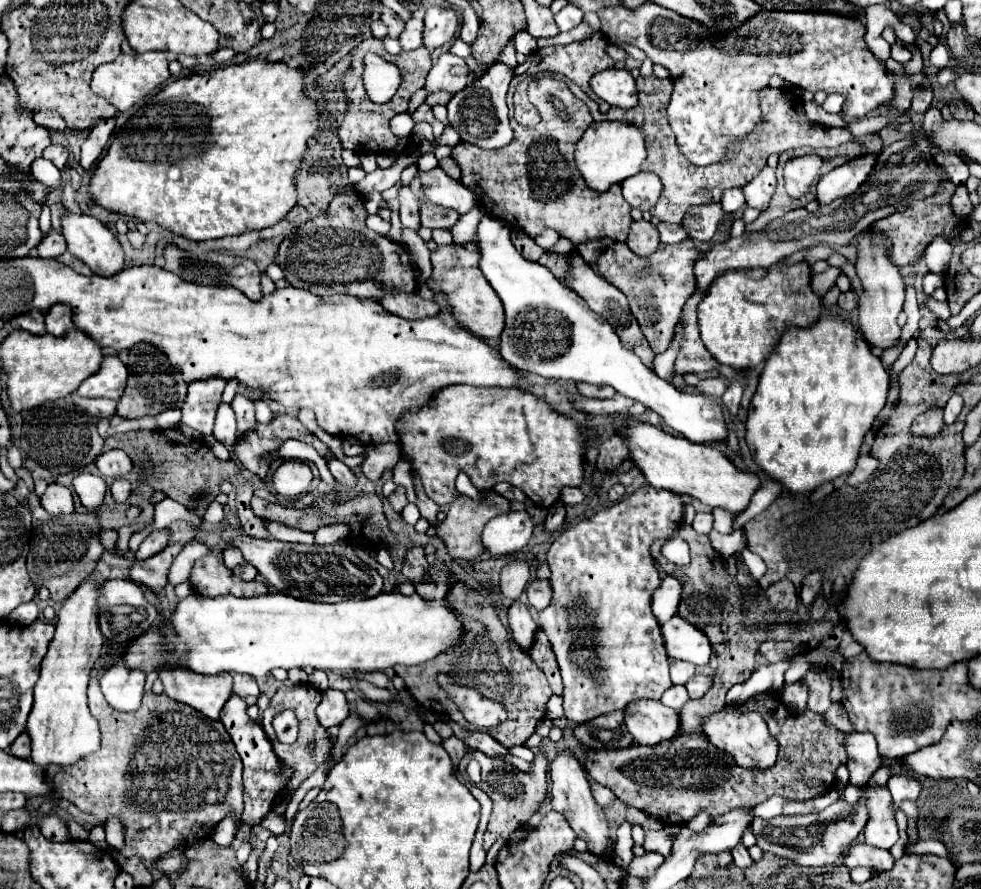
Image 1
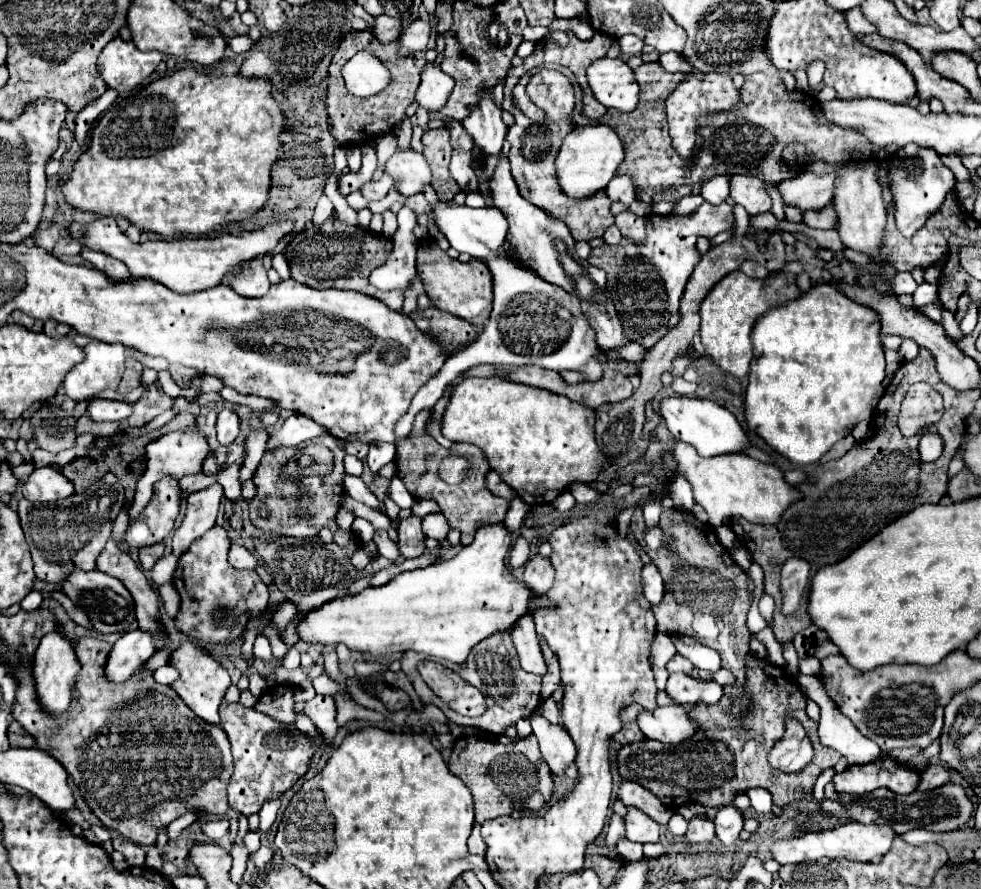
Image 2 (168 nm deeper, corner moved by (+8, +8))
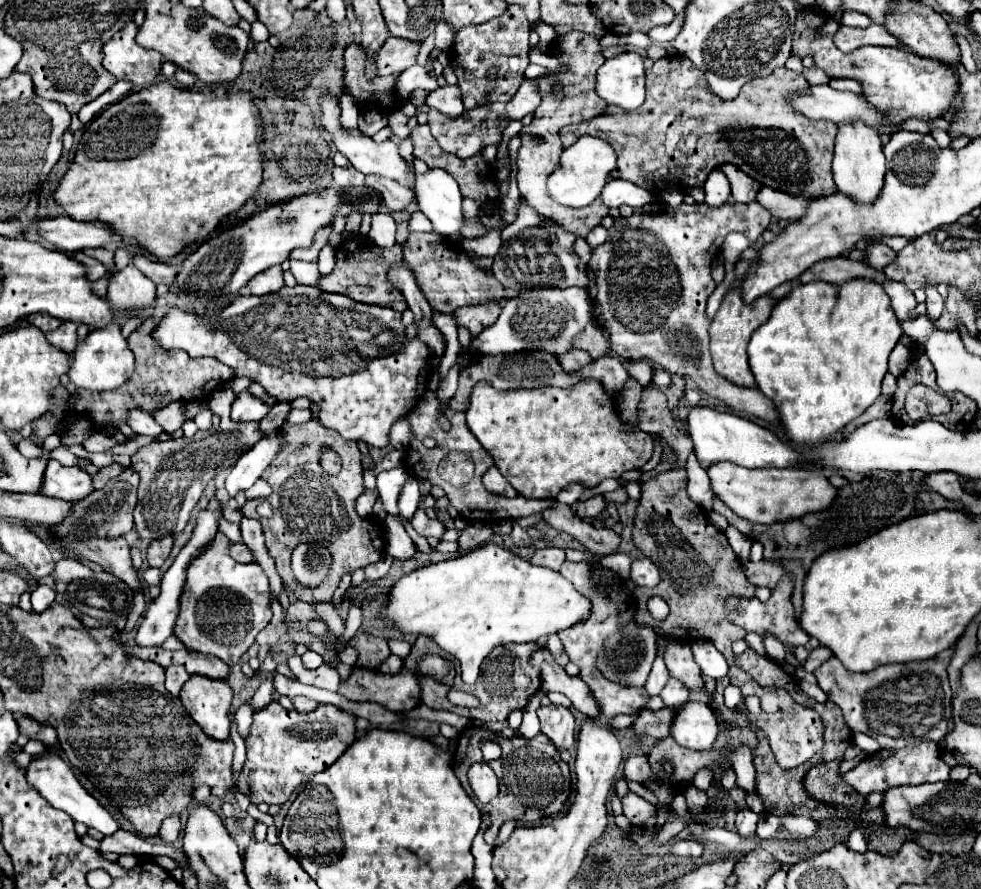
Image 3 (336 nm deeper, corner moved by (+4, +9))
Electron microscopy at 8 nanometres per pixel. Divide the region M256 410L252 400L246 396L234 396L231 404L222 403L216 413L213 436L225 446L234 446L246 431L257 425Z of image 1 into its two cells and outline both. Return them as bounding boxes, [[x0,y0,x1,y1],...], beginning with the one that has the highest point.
[[230,393,258,439],[213,403,237,446]]

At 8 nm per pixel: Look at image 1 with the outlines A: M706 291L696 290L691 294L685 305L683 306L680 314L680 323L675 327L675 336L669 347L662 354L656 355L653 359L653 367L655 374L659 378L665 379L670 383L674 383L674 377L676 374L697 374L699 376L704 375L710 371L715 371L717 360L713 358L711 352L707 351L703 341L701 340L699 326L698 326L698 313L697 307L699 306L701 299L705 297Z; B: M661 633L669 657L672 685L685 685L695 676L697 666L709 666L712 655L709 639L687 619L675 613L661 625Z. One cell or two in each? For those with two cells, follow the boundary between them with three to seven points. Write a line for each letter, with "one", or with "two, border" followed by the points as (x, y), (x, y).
A: two, border (680, 323), (682, 326), (681, 339), (672, 364), (671, 375), (673, 377)
B: two, border (669, 658), (688, 661), (696, 667)

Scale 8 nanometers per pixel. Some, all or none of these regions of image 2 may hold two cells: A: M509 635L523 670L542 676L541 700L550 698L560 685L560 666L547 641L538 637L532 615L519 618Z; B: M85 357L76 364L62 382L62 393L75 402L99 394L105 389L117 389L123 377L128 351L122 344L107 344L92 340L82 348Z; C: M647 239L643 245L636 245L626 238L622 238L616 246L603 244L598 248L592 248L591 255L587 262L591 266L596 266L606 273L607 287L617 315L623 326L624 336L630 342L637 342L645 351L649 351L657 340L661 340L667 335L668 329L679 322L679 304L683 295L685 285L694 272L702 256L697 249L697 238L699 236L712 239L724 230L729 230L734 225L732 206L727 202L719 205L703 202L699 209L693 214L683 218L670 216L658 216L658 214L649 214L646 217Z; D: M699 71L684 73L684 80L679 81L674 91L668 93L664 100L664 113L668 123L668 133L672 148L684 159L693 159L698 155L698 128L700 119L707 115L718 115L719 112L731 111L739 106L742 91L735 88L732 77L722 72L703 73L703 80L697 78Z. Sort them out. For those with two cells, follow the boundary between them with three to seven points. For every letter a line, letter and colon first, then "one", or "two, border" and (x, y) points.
A: two, border (538, 637), (538, 644), (546, 668), (542, 677)
B: one
C: one
D: one

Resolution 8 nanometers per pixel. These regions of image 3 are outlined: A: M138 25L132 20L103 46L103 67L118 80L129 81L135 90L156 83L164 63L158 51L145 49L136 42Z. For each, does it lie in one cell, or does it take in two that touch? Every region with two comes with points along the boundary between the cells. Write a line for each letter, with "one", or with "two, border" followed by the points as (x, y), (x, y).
A: one

